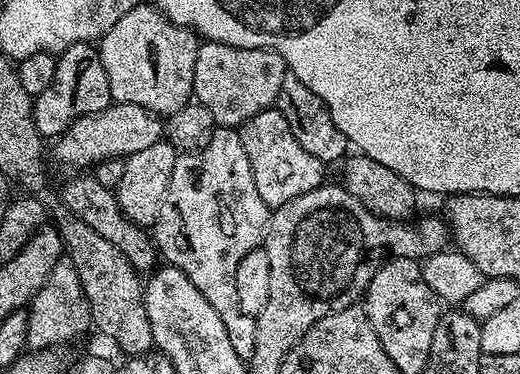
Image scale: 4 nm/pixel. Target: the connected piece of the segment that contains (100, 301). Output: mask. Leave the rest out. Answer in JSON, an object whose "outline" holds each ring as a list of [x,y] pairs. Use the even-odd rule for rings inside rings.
{"outline":[[[48,191],[42,199],[42,204],[49,213],[52,225],[61,235],[68,255],[74,262],[79,274],[82,288],[91,308],[92,323],[111,339],[117,341],[118,346],[129,356],[146,355],[153,347],[153,335],[151,334],[150,320],[146,316],[144,285],[137,270],[131,267],[124,258],[121,251],[103,235],[96,233],[94,229],[83,222],[74,214],[65,203],[61,201],[60,195],[54,191]]]}

